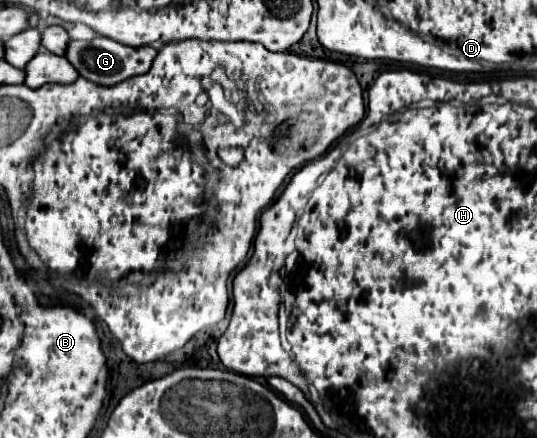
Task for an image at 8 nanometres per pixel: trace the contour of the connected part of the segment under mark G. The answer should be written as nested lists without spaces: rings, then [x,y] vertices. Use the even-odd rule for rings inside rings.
[[[98,37],[92,43],[88,43],[88,41],[72,41],[68,51],[66,51],[66,59],[76,67],[76,71],[84,79],[88,79],[88,81],[92,81],[96,85],[104,85],[104,87],[110,87],[110,85],[126,81],[126,79],[130,79],[134,75],[146,73],[156,55],[158,55],[158,51],[152,45],[130,47],[130,45],[118,43],[118,41],[108,39],[108,37]]]

